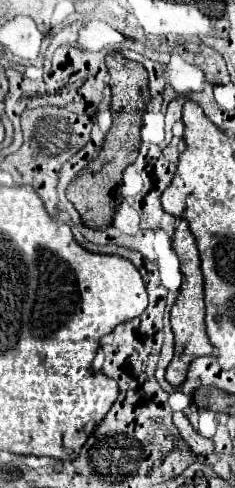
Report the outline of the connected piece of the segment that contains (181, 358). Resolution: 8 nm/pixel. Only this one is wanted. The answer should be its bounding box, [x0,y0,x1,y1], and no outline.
[166,220,212,386]

